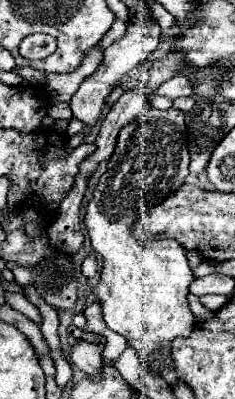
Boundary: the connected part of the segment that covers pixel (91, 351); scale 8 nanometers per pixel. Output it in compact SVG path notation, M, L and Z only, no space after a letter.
M79 339L79 343L71 347L69 357L89 377L97 377L99 369L103 367L103 363L101 363L101 345L93 345L85 339Z

